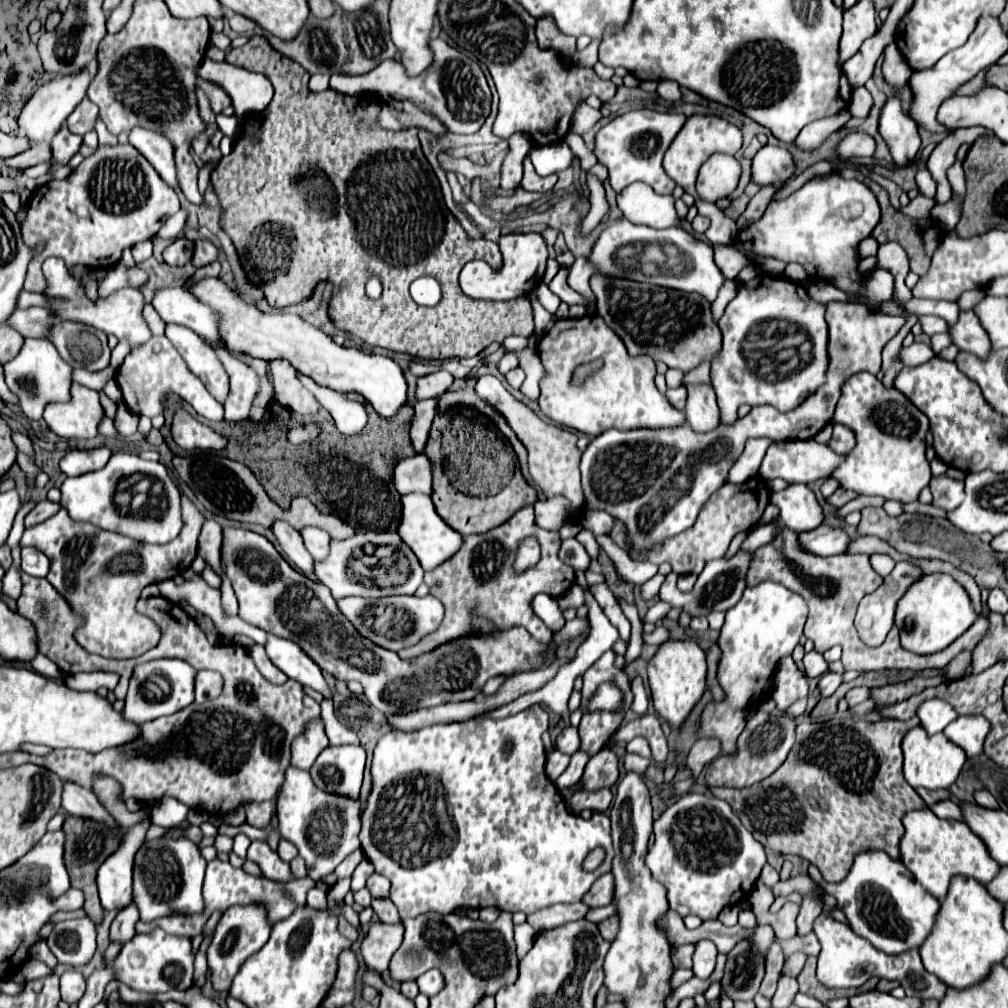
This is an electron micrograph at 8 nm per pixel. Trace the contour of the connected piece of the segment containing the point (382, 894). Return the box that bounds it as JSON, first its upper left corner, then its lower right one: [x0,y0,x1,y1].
[367,874,391,898]

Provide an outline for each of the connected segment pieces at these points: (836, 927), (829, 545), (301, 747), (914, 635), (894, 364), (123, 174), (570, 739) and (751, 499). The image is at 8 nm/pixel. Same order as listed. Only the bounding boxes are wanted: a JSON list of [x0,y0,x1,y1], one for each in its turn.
[[813,914,947,1000],[797,526,849,558],[293,718,329,770],[895,574,977,654],[883,316,919,386],[21,146,179,294],[557,728,581,754],[649,476,771,574]]

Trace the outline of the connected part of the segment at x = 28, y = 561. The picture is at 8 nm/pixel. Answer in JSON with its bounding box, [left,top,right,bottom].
[21,546,49,576]

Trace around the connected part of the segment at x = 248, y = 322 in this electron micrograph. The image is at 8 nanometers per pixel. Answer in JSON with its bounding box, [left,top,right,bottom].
[191,278,409,418]

